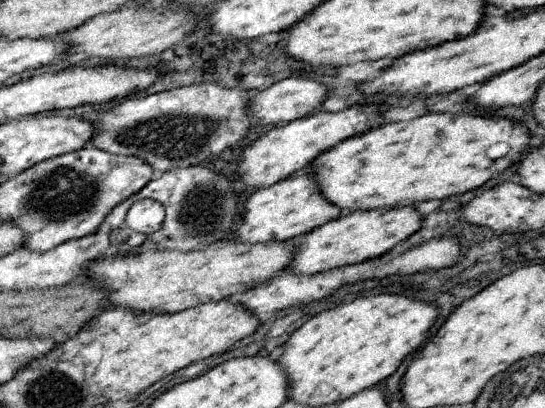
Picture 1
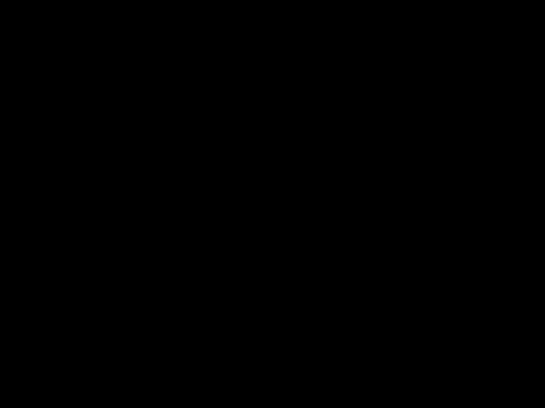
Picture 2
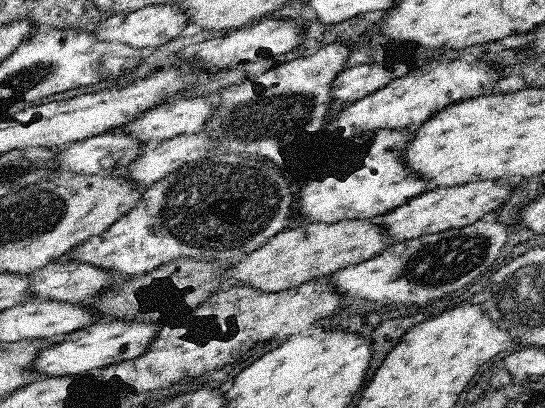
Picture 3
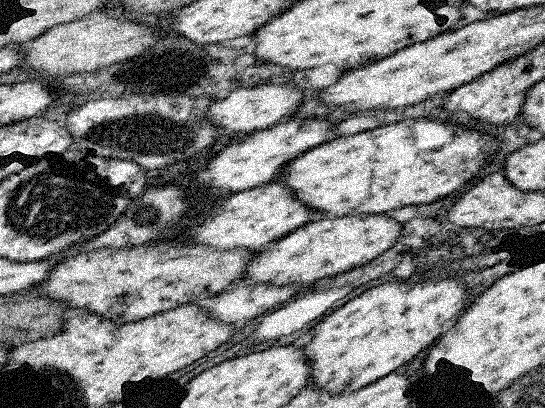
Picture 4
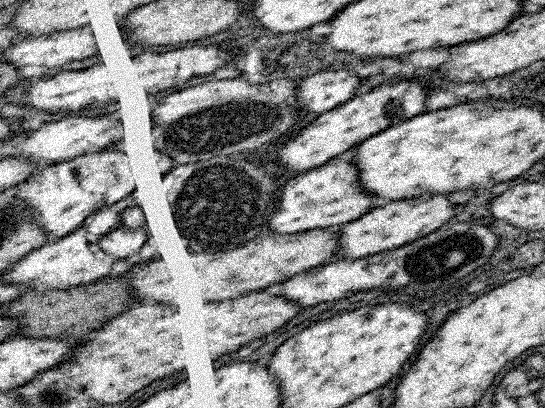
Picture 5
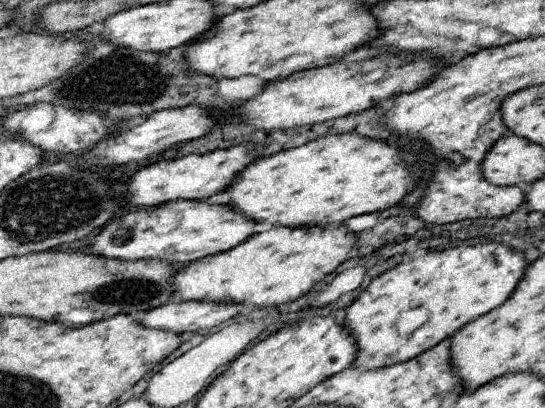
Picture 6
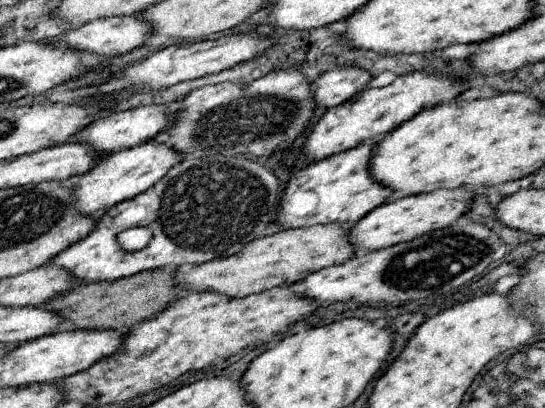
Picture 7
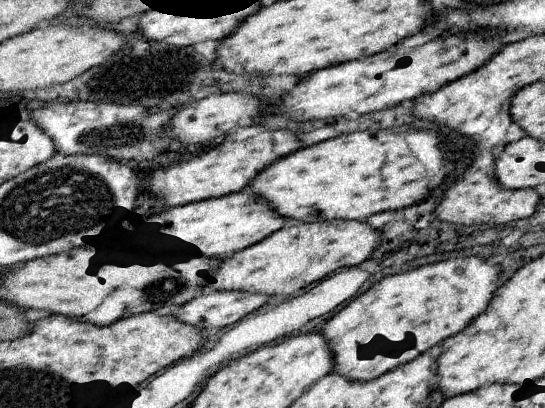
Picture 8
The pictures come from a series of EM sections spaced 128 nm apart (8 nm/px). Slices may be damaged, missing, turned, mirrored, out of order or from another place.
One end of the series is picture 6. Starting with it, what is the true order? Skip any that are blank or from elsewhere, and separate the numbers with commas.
6, 8, 4, 1, 5, 7, 3

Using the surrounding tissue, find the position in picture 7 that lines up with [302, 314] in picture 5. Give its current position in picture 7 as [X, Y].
[292, 317]

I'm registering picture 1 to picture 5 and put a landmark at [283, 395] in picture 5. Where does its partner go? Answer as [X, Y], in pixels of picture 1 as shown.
[274, 397]

